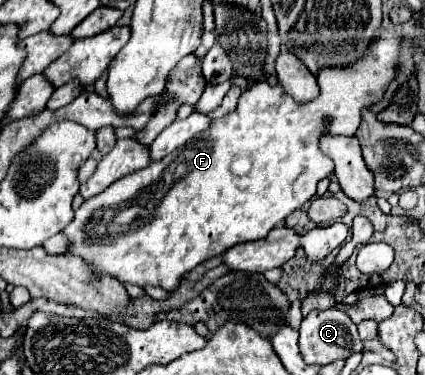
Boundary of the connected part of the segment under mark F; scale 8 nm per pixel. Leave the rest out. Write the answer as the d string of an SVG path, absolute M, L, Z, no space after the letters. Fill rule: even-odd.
M381 31L357 61L321 67L317 73L317 79L321 79L319 97L311 103L297 103L281 85L269 85L267 81L251 85L241 93L235 111L211 121L211 127L199 133L199 137L193 137L163 161L151 163L131 177L115 181L103 193L83 201L75 211L73 223L63 229L71 239L71 255L83 257L95 265L97 273L109 273L119 281L139 287L149 283L173 291L177 281L195 265L225 253L237 243L267 237L275 225L315 195L321 179L333 173L333 161L319 149L325 119L331 121L329 129L333 129L333 133L345 137L355 135L361 123L361 111L379 103L389 83L395 79L403 39L403 33Z

